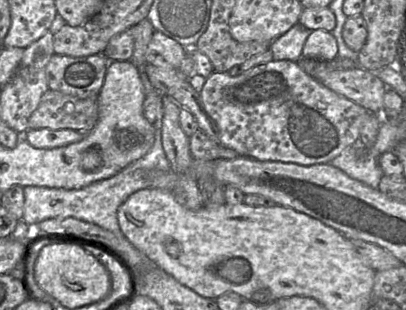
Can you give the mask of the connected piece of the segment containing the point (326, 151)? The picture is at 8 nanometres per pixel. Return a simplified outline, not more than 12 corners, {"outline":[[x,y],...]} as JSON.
{"outline":[[298,62],[213,71],[200,96],[239,156],[329,163],[366,108]]}

